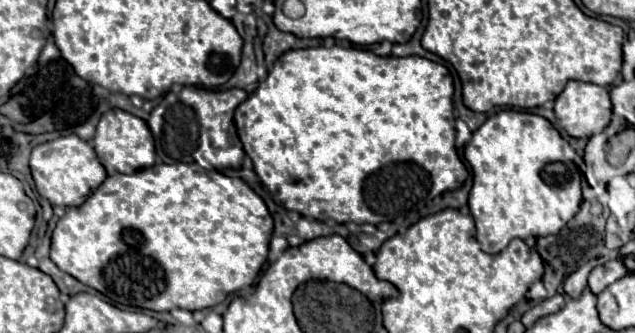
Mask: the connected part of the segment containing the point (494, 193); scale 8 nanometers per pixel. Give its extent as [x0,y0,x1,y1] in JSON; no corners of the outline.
[463,111,583,253]

